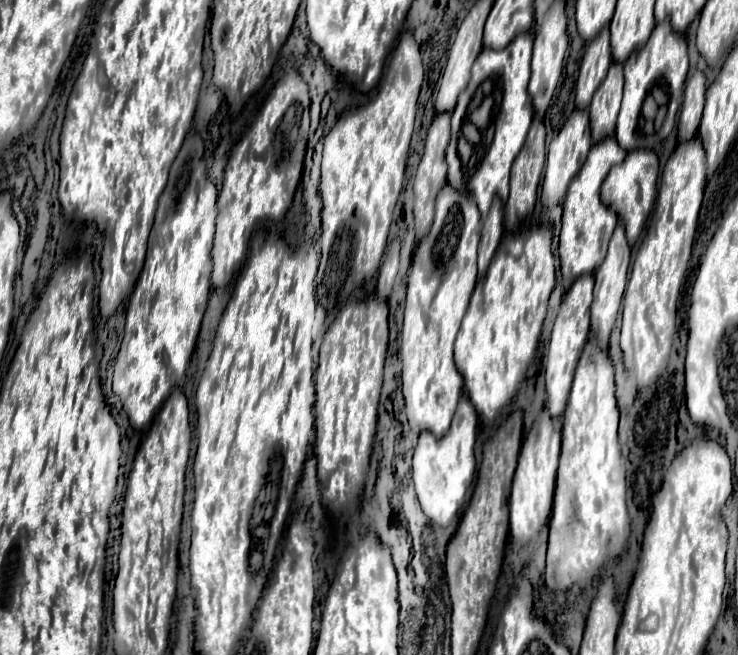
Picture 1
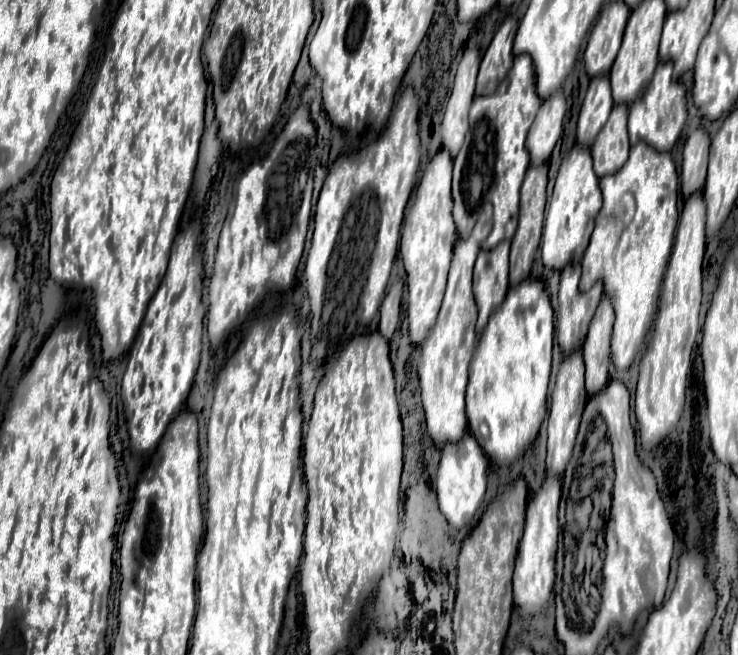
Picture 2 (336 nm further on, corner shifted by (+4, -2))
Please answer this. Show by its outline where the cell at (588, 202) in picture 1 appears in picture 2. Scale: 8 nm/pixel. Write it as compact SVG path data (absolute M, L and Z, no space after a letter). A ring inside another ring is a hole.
M576 262L572 266L564 266L564 270L560 272L560 292L558 292L560 308L556 324L558 328L556 338L564 354L570 354L574 348L582 346L588 332L588 324L604 292L600 280L588 292L582 292L578 288L578 282L580 282L580 264Z

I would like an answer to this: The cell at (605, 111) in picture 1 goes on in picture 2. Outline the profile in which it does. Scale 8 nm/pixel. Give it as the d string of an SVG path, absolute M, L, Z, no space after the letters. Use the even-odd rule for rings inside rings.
M616 104L610 112L608 122L596 136L592 144L592 160L594 160L594 172L598 178L618 172L626 158L628 158L628 134L626 134L626 118L628 118L628 106Z

